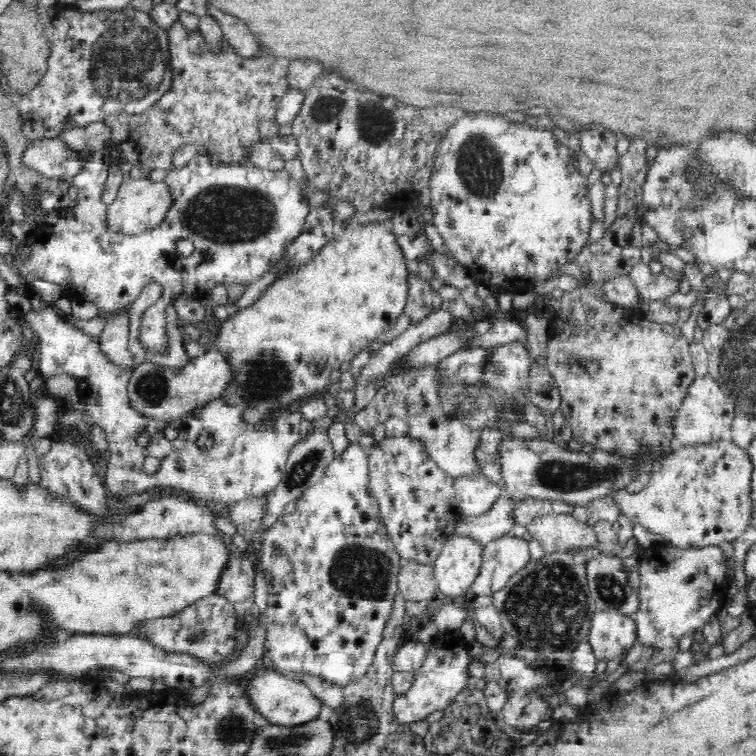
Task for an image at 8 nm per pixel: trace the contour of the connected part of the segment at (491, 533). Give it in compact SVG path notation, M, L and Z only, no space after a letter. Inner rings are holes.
M498 496L488 512L478 516L460 515L455 526L455 534L468 534L480 544L487 545L512 532L516 525L513 517L516 500Z

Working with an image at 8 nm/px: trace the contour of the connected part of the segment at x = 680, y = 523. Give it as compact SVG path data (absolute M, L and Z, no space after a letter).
M724 438L696 448L682 448L672 456L667 456L667 460L644 480L644 488L640 492L630 494L626 489L618 488L608 490L606 496L613 496L618 510L634 525L641 524L650 532L660 534L664 542L680 548L716 546L720 542L731 543L751 526L754 517L754 502L751 497L753 470L748 450L736 445L730 438Z

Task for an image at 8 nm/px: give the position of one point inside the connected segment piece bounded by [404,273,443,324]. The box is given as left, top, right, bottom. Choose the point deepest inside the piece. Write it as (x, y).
(422, 300)

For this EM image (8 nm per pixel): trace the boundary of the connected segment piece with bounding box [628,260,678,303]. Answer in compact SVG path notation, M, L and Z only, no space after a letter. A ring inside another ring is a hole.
M641 260L631 266L628 275L642 295L642 303L661 301L678 292L678 282L675 282L678 281L677 276L653 274L650 265L642 263Z

